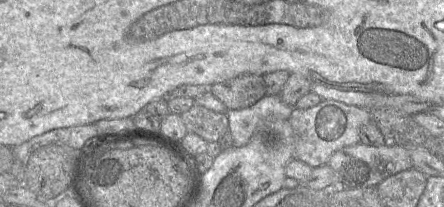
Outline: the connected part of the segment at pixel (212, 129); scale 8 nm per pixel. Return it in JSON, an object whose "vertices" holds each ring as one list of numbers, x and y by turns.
{"vertices":[[194,105,181,114,187,132,192,132,209,142,219,141,229,130,229,120,225,113,212,111,201,105]]}

